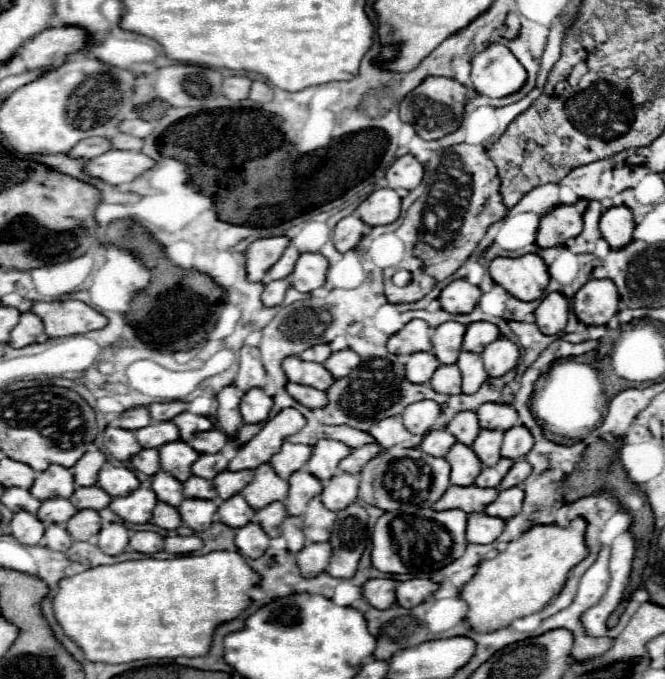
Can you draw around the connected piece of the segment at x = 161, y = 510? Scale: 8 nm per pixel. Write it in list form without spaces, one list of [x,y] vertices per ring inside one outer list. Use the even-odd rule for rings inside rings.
[[[159,501],[157,507],[155,507],[155,511],[153,511],[151,523],[157,525],[157,527],[161,527],[161,529],[171,531],[171,529],[177,529],[183,521],[179,519],[179,511],[177,511],[175,507],[171,507],[171,505]]]

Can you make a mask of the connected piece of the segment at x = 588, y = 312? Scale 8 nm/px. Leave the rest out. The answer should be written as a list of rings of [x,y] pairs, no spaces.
[[[591,279],[573,297],[573,311],[587,325],[607,325],[617,313],[619,293],[611,279]]]

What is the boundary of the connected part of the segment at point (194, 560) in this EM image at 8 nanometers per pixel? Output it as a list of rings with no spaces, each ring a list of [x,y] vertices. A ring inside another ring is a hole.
[[[213,551],[207,555],[177,555],[177,557],[169,557],[169,559],[155,559],[155,557],[147,556],[139,561],[123,561],[123,563],[115,563],[115,565],[103,565],[103,567],[93,567],[87,569],[83,573],[77,573],[73,577],[61,579],[59,583],[59,593],[53,601],[55,607],[55,617],[61,623],[61,627],[65,629],[65,633],[85,651],[85,657],[89,661],[101,661],[101,663],[129,663],[129,661],[137,661],[137,659],[177,659],[177,657],[199,657],[199,655],[207,655],[213,643],[213,633],[219,625],[237,619],[249,605],[251,605],[251,597],[249,591],[255,589],[259,585],[259,575],[245,563],[245,559],[235,551]]]

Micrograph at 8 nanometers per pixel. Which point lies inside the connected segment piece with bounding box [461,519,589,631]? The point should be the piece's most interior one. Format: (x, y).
(521, 580)

